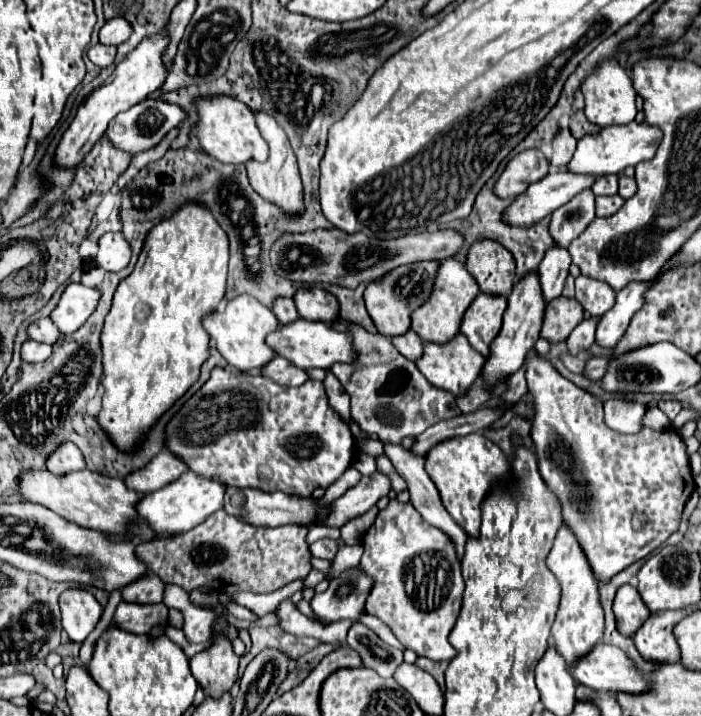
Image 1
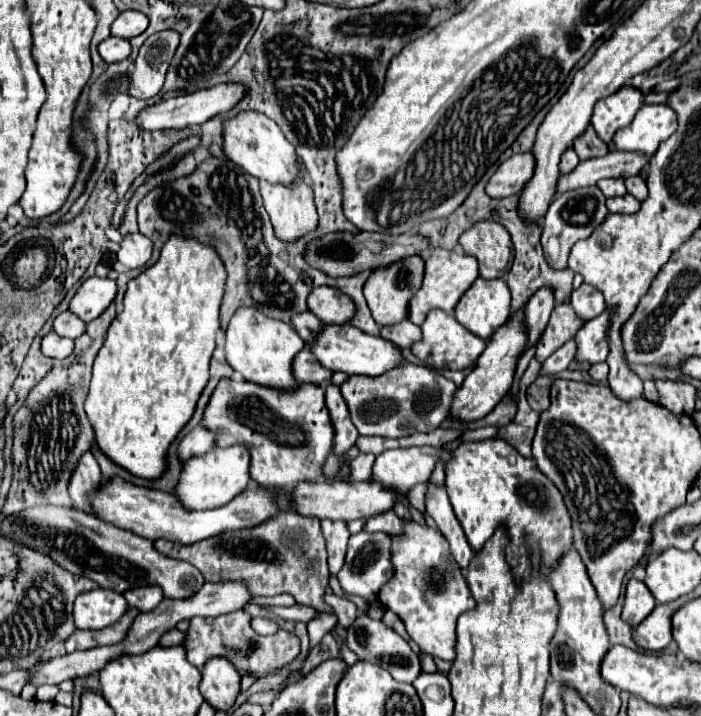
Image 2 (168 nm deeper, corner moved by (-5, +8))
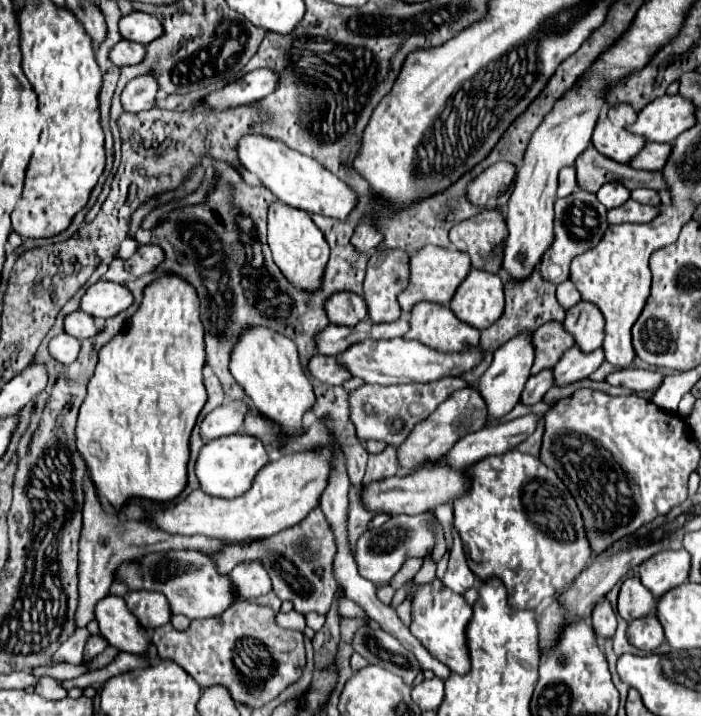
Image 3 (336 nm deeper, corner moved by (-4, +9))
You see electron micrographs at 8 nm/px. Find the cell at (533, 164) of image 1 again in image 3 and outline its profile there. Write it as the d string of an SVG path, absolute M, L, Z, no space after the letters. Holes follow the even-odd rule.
M499 161L487 167L477 179L471 181L467 189L469 201L475 201L475 205L487 205L491 199L501 197L511 187L515 173L517 167L509 161Z

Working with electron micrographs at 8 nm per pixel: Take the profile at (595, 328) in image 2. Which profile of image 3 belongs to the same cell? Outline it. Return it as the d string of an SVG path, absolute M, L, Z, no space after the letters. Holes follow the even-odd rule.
M573 345L565 351L565 355L553 367L555 383L565 385L579 379L589 377L603 363L603 349L595 349L591 353L583 353L579 345Z

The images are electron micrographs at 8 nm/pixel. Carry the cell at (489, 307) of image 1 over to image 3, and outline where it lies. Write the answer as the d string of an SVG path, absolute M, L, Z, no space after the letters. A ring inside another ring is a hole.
M471 269L451 299L451 311L479 331L497 323L505 311L501 275Z

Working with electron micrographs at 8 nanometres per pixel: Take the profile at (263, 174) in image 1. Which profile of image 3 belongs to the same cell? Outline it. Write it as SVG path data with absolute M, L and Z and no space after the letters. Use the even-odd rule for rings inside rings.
M273 201L269 205L269 247L273 253L275 265L293 281L293 285L301 289L317 289L321 283L321 275L325 269L325 263L329 259L329 245L325 243L325 237L317 225L313 225L313 219L309 213L289 207L281 201Z

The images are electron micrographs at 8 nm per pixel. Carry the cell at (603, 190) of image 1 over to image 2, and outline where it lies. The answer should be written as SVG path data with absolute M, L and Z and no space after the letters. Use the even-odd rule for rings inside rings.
M610 178L610 180L602 180L598 182L598 188L602 190L602 194L606 198L614 198L614 196L624 196L626 194L626 186L622 178Z

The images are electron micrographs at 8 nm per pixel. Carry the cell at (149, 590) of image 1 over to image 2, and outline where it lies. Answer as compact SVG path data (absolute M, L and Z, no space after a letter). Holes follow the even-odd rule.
M144 586L144 588L134 588L124 592L124 598L128 604L140 612L150 612L162 602L162 590L160 586Z

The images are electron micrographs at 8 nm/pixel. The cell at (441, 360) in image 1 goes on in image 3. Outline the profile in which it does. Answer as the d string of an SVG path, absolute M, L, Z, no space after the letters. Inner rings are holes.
M421 303L409 317L411 329L405 339L415 339L443 353L461 353L469 345L479 345L479 329L465 325L449 307Z

